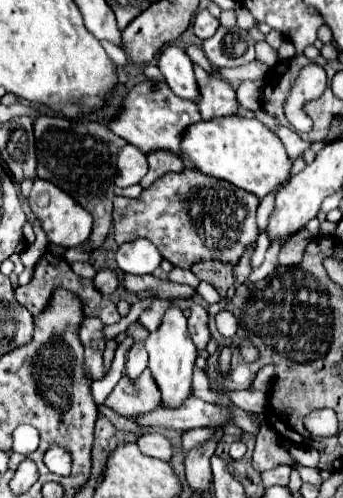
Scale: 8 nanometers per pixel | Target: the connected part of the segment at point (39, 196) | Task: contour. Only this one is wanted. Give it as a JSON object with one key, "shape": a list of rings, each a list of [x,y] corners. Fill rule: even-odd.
{"shape":[[[36,179],[28,201],[30,201],[30,207],[36,215],[36,219],[40,221],[50,243],[56,243],[62,247],[76,247],[76,245],[82,245],[84,241],[90,239],[92,215],[86,209],[82,209],[82,205],[78,205],[68,193],[64,193],[62,189],[58,189],[50,181]]]}

